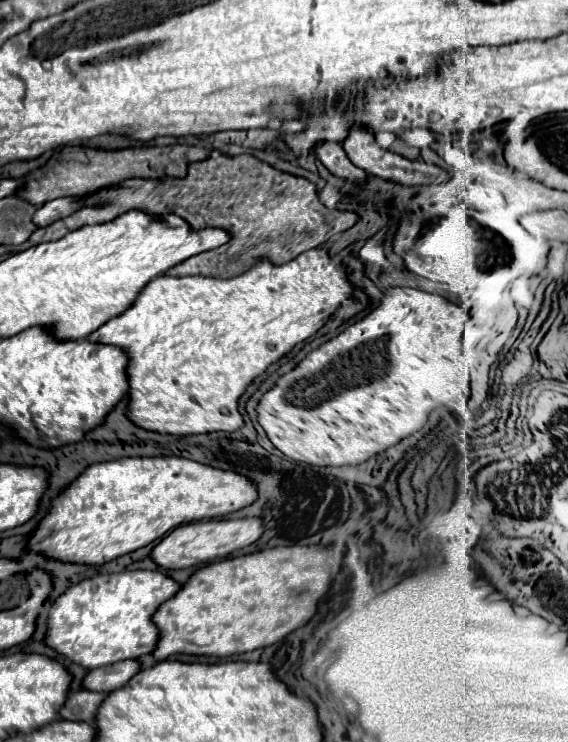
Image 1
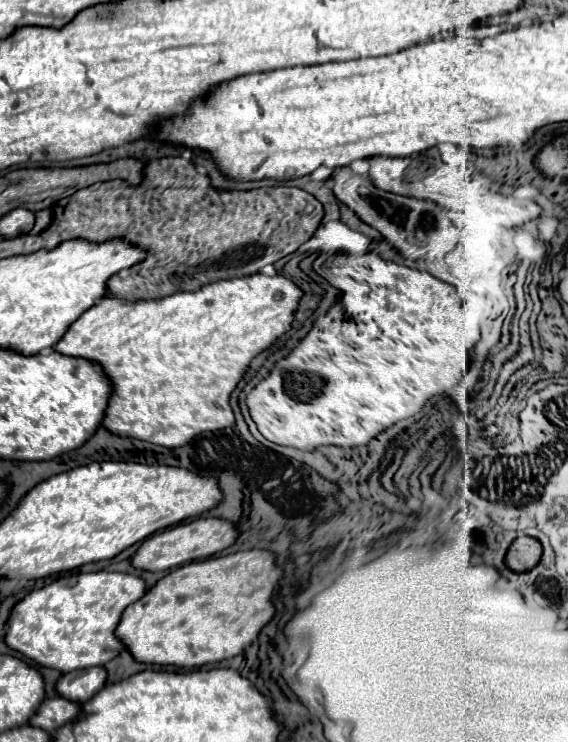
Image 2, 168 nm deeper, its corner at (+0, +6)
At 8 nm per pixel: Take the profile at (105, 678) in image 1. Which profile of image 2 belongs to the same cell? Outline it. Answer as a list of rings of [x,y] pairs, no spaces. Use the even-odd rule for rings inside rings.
[[[94,666],[88,670],[76,670],[72,674],[62,674],[60,680],[54,684],[58,696],[64,700],[84,704],[88,702],[106,680],[106,670],[102,666]]]

